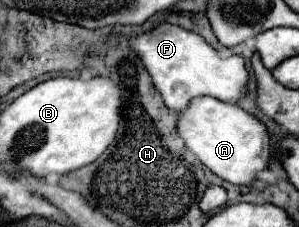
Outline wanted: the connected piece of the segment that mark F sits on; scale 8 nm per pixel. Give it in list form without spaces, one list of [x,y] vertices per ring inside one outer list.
[[[161,23],[149,33],[131,37],[129,49],[137,55],[169,109],[183,111],[183,107],[187,107],[187,103],[199,95],[211,95],[225,103],[235,103],[245,93],[249,75],[243,57],[219,57],[217,51],[201,35],[183,27]]]

